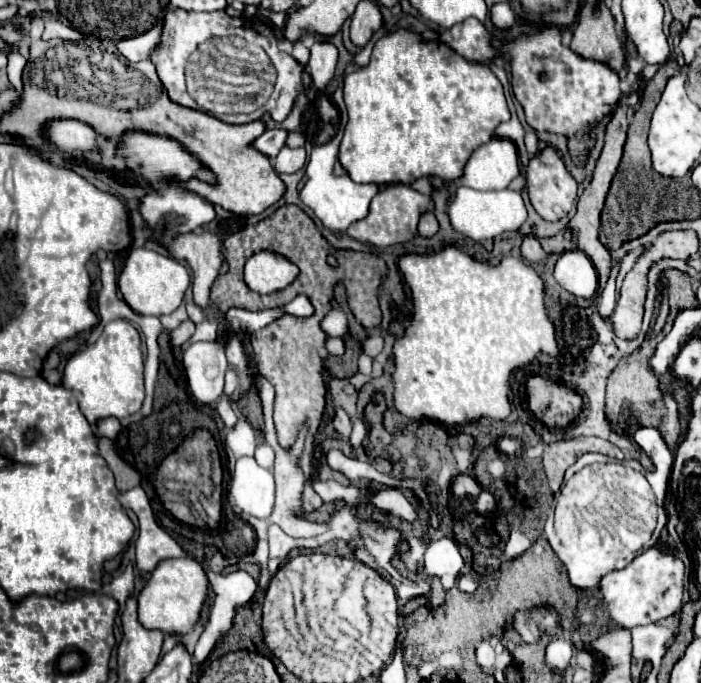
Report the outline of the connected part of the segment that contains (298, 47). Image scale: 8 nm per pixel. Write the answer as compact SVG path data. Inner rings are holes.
M296 41L296 43L292 43L292 57L306 69L308 67L308 59L310 59L310 51L302 41Z

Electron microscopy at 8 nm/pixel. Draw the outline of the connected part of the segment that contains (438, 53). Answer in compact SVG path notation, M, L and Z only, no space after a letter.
M396 29L388 37L382 37L380 43L374 45L374 53L372 53L370 65L344 77L344 101L346 101L346 107L348 107L348 125L346 125L346 131L344 131L342 145L340 145L340 163L346 167L350 179L356 181L356 183L376 183L376 185L406 183L408 185L414 179L420 179L424 175L426 177L428 175L436 175L448 187L450 183L454 183L456 179L460 179L464 175L464 165L468 163L472 151L478 149L480 145L488 143L494 137L494 129L502 121L510 119L506 97L502 93L502 83L490 71L488 65L484 65L484 63L470 63L464 57L460 57L456 51L452 51L448 45L444 45L442 41L422 41L418 33L412 33L412 31L406 31L406 29Z

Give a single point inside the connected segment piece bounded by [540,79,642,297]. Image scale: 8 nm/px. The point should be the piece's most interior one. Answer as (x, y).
(581, 233)

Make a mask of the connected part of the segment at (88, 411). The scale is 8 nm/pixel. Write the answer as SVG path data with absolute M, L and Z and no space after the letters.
M110 321L100 339L82 353L76 353L68 359L64 367L62 385L66 389L80 391L80 409L88 423L96 423L104 417L128 417L140 411L144 401L144 361L142 361L142 339L138 329L128 321Z

